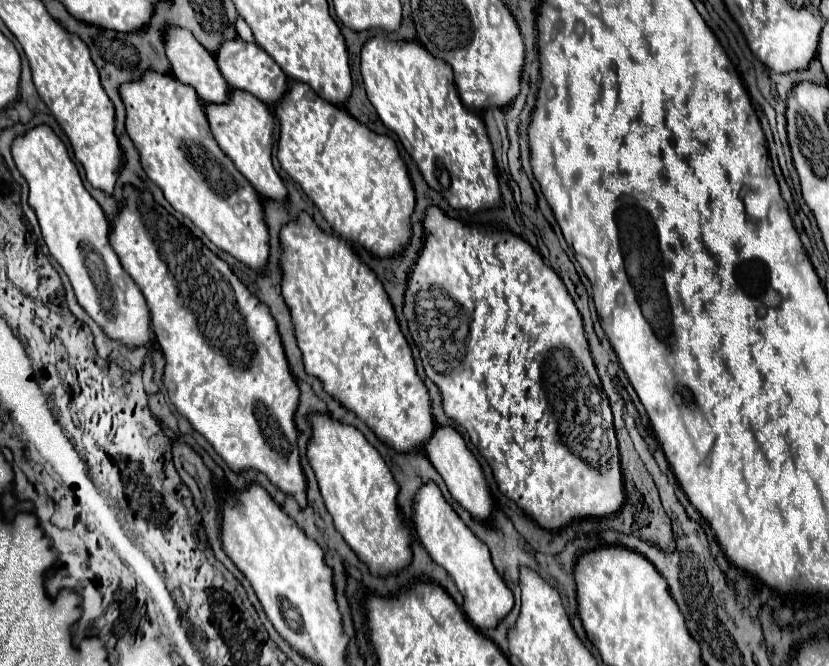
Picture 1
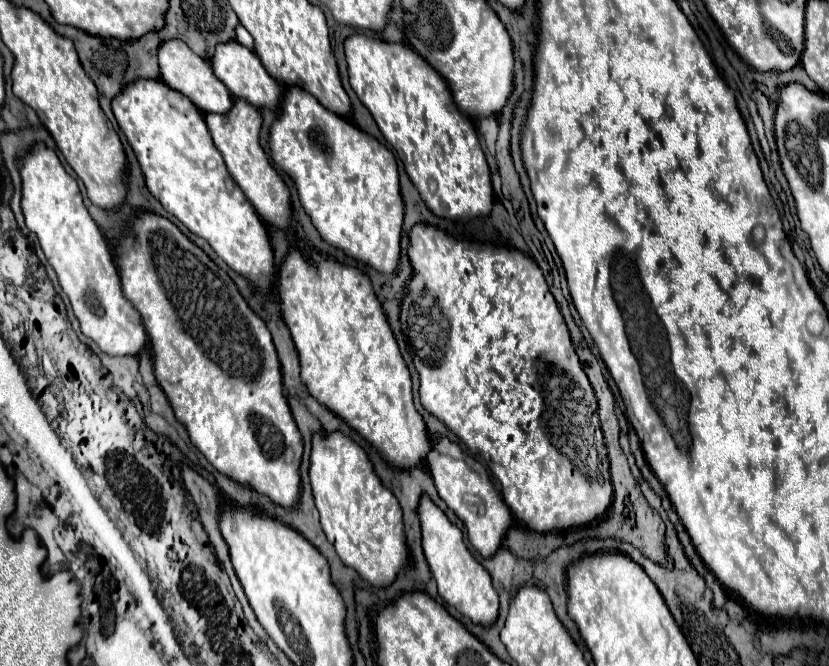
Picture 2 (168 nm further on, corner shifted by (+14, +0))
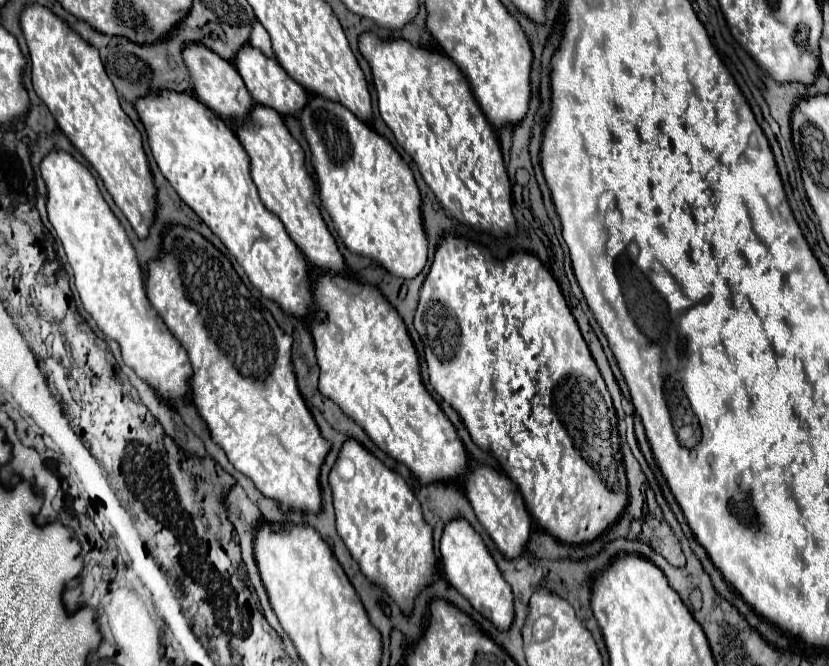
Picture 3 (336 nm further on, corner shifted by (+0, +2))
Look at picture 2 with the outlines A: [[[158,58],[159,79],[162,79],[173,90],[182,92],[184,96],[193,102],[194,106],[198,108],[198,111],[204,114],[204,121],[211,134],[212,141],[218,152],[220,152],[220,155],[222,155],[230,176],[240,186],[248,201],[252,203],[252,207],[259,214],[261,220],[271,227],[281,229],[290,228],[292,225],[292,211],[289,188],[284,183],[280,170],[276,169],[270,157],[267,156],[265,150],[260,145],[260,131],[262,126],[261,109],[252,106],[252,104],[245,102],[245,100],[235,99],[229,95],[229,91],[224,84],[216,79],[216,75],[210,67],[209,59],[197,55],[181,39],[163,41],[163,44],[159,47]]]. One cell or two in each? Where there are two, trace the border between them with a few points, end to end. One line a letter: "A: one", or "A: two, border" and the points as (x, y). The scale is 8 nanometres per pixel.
A: two, border (234, 98), (228, 111), (224, 113), (206, 112), (204, 114)

